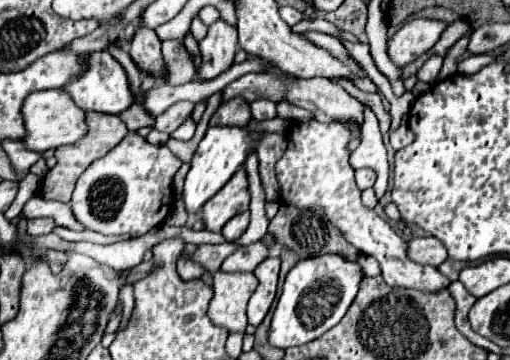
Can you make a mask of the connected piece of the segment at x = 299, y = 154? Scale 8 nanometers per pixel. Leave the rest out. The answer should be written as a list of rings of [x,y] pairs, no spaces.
[[[312,120],[310,124],[292,124],[292,132],[288,132],[288,148],[284,152],[284,156],[278,160],[276,164],[276,176],[280,182],[280,200],[284,204],[294,204],[296,208],[314,208],[314,210],[324,210],[328,220],[350,240],[350,244],[354,244],[362,254],[366,256],[374,256],[380,262],[382,268],[382,276],[386,280],[386,284],[390,286],[402,286],[402,288],[414,288],[420,292],[440,292],[446,290],[450,286],[450,280],[438,272],[438,268],[434,266],[424,266],[424,264],[416,264],[408,258],[408,242],[402,240],[396,230],[384,222],[374,210],[366,208],[360,200],[360,190],[354,182],[354,168],[348,164],[350,152],[346,150],[350,136],[350,128],[346,128],[346,124],[320,124],[316,120]]]

